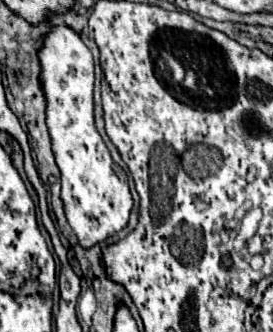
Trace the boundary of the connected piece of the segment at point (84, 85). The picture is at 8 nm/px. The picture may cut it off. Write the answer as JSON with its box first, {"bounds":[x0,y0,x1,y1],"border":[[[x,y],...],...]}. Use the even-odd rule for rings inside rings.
{"bounds":[38,26,132,248],"border":[[[52,26],[38,50],[40,84],[46,98],[46,126],[62,174],[62,202],[70,228],[82,248],[118,234],[130,220],[132,196],[124,170],[112,160],[94,126],[94,60],[88,46],[68,26]]]}

